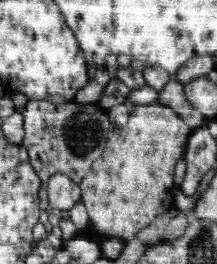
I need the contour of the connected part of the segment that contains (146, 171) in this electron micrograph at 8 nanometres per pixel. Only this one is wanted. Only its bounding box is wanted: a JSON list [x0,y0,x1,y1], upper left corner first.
[80,101,193,242]

